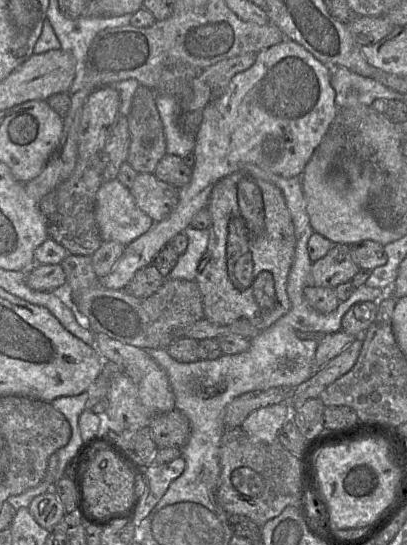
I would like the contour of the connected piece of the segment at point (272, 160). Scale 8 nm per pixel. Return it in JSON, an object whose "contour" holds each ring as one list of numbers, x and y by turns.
{"contour":[[284,38,280,43,258,52,254,64,236,74,224,93,205,107,194,138,195,161,191,179,187,185,179,189,179,199,174,210,164,220,154,223,146,233,127,244,111,272,99,278,100,284,108,289,125,289,139,269,152,264,155,256,169,241,190,226,195,214,207,206,217,182,231,173,242,170,245,165,254,165,285,178,301,175,336,116,338,106,335,103,336,93,330,82,331,70,331,67,290,39]]}

